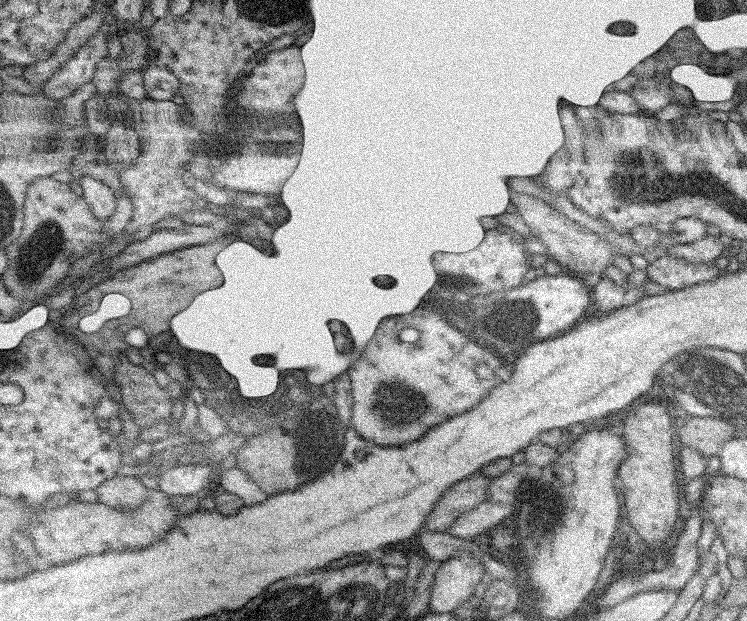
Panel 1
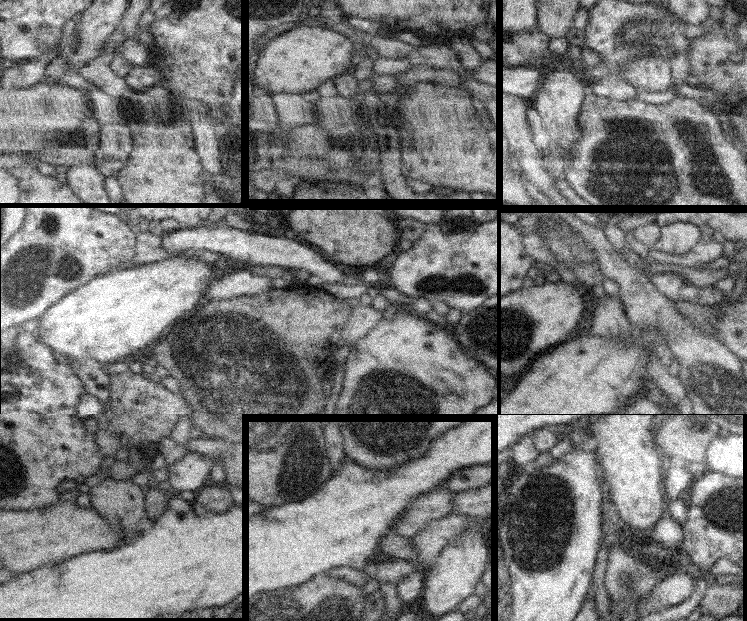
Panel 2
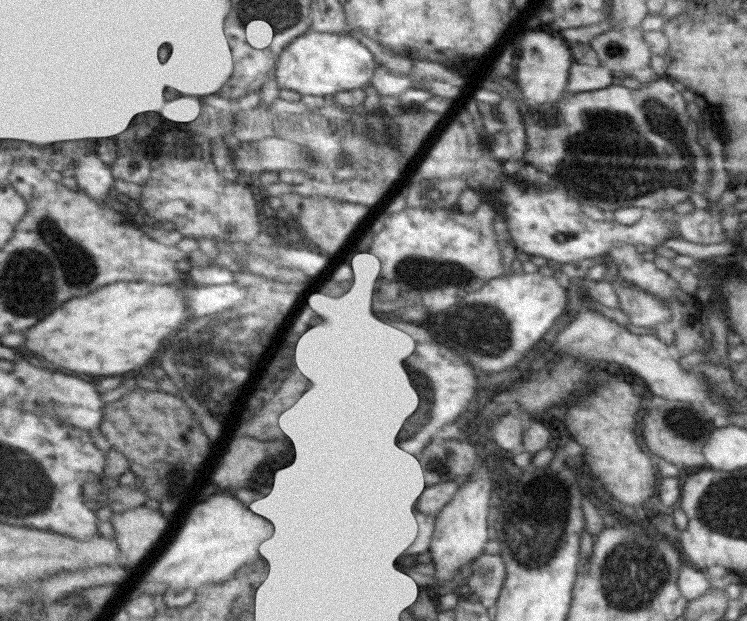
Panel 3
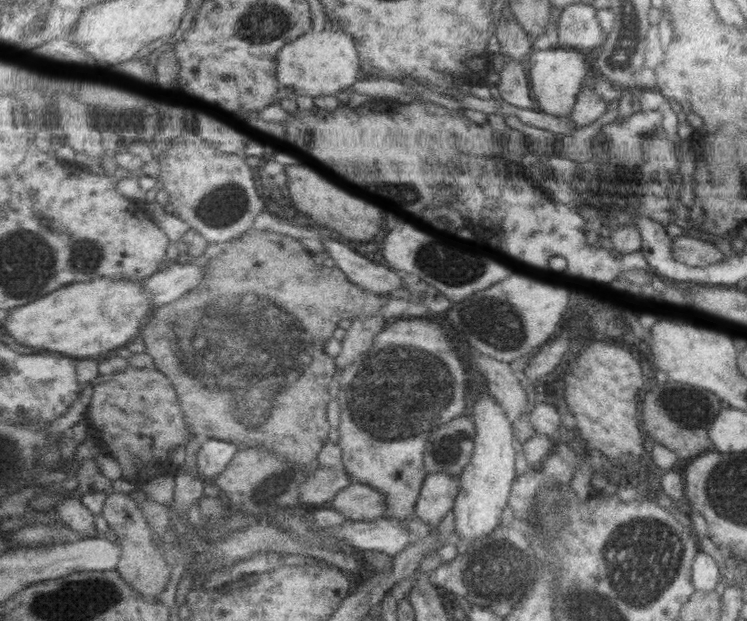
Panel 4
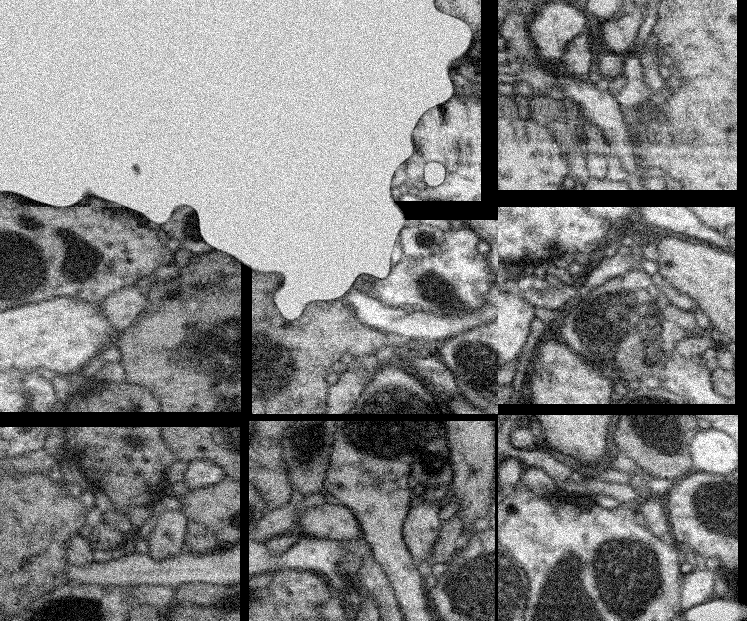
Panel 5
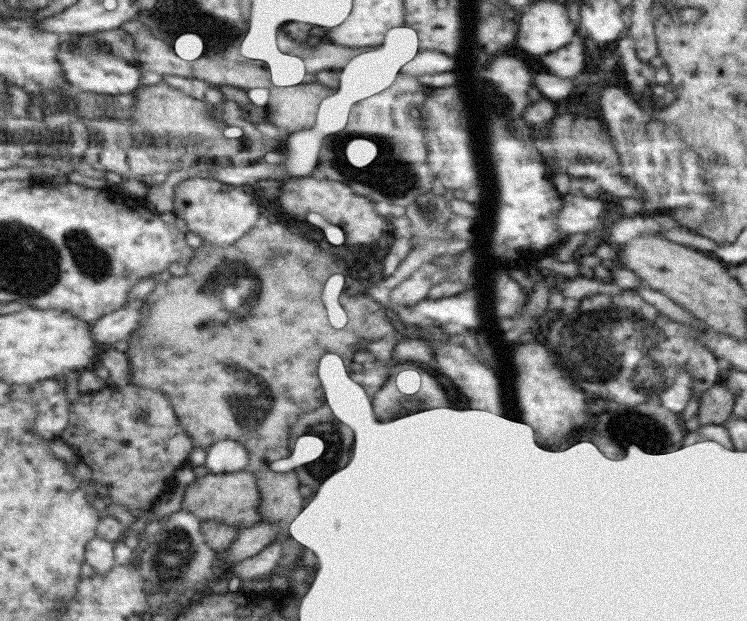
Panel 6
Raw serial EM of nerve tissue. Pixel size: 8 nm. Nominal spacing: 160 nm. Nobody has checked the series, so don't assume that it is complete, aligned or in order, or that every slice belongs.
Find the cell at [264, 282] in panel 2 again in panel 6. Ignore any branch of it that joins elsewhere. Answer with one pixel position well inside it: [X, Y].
[119, 326]

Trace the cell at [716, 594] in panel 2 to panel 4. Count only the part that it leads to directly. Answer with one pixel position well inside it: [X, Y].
[704, 611]

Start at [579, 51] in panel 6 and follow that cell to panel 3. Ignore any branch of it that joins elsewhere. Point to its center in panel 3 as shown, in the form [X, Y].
[585, 78]

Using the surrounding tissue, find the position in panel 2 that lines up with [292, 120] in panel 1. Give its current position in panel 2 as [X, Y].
[290, 111]

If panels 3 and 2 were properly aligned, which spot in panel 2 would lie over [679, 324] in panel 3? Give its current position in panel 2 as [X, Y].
[688, 333]

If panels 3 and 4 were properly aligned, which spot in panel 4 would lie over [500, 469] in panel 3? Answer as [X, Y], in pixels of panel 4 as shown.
[515, 457]

